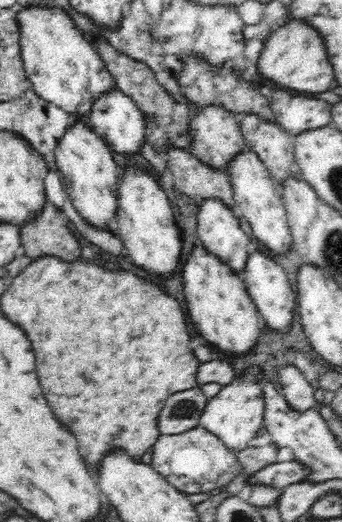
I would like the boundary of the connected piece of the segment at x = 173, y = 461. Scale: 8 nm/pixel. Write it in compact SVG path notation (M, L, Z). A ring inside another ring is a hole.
M202 426L176 435L160 434L153 445L151 463L174 487L186 494L208 492L226 485L239 468L234 450L226 447L217 435Z

